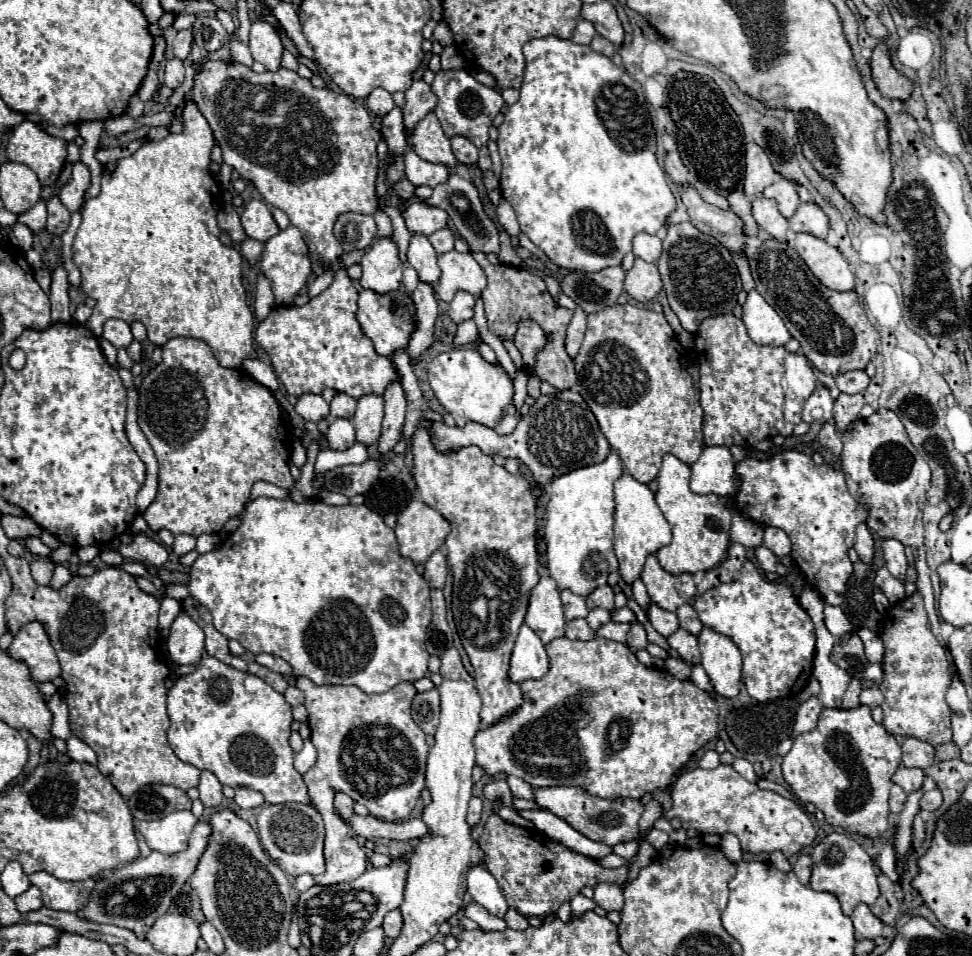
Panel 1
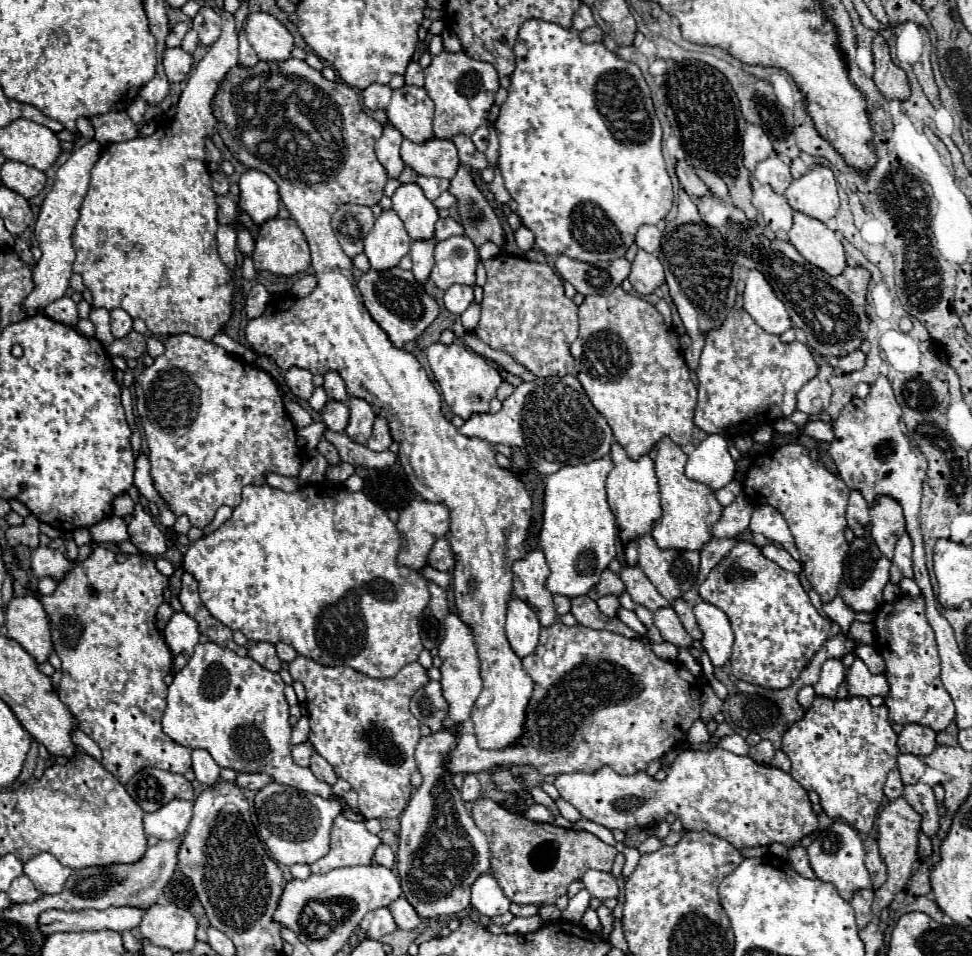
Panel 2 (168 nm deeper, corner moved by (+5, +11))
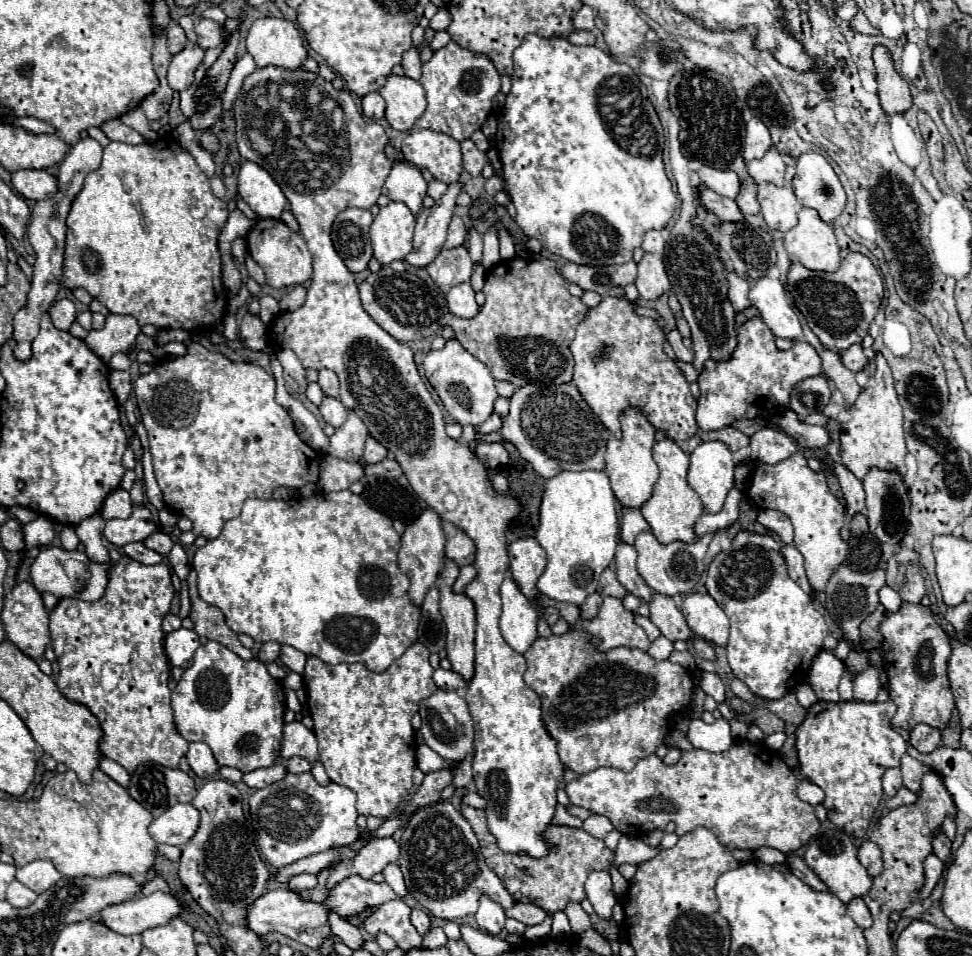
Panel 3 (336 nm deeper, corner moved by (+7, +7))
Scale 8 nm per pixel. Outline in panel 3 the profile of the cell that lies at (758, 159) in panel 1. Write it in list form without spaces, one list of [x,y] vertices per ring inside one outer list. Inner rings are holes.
[[[751,118],[747,122],[747,136],[745,136],[745,152],[743,152],[745,162],[761,158],[769,148],[771,148],[771,136],[767,126],[761,120]]]

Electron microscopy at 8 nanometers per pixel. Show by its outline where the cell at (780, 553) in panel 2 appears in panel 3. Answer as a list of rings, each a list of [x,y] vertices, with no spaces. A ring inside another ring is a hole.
[[[783,546],[781,554],[787,560],[787,568],[789,568],[789,576],[807,592],[807,594],[815,594],[815,590],[811,588],[807,576],[805,576],[805,566],[803,566],[803,556],[795,546]]]

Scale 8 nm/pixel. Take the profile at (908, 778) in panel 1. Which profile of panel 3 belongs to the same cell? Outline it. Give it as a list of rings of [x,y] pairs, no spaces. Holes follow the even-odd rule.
[[[905,754],[905,756],[901,758],[903,786],[905,786],[905,788],[909,788],[911,792],[917,792],[917,790],[919,790],[919,786],[921,786],[923,770],[925,770],[925,766],[923,766],[919,760],[915,760],[915,758],[911,758],[909,754]]]

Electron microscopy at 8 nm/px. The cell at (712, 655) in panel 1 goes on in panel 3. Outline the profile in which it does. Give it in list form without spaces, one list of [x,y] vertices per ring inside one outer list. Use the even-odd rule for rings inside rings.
[[[693,592],[683,598],[681,608],[689,628],[693,634],[713,642],[717,646],[725,646],[729,640],[729,620],[721,606],[705,592]]]

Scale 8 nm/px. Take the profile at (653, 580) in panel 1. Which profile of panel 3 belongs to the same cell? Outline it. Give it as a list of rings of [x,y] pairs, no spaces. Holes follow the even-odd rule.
[[[641,532],[635,538],[635,548],[639,552],[637,558],[637,570],[641,574],[641,578],[647,582],[647,586],[659,594],[665,596],[673,596],[673,594],[687,594],[693,590],[693,586],[697,584],[697,580],[703,574],[703,558],[707,552],[707,546],[711,542],[713,534],[705,534],[701,538],[697,538],[693,544],[685,544],[685,542],[671,542],[671,544],[661,544],[653,532]]]

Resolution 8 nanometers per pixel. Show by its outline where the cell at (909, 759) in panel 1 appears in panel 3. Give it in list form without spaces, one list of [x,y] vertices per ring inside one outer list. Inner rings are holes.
[[[917,724],[911,730],[911,740],[909,740],[919,752],[933,752],[935,748],[941,746],[941,732],[933,726],[927,724]]]

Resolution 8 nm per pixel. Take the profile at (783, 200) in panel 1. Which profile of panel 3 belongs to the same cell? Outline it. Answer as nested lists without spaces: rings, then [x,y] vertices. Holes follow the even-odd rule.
[[[769,148],[765,152],[763,158],[759,160],[751,160],[747,164],[747,170],[751,174],[751,178],[761,184],[761,182],[771,182],[775,186],[785,186],[785,162],[783,162],[783,156],[777,152],[777,148]]]

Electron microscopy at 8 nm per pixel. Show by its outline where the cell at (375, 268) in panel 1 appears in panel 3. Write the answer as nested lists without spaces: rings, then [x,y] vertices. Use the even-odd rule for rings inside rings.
[[[389,202],[379,210],[371,224],[371,244],[373,256],[383,264],[391,264],[393,260],[403,260],[411,252],[413,242],[415,216],[401,202]]]

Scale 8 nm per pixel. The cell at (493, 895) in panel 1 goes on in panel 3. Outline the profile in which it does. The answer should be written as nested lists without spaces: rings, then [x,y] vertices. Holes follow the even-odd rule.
[[[481,896],[479,910],[475,912],[475,922],[481,930],[485,930],[487,934],[497,936],[505,926],[505,918],[507,918],[505,910],[497,902],[493,902],[487,896]]]

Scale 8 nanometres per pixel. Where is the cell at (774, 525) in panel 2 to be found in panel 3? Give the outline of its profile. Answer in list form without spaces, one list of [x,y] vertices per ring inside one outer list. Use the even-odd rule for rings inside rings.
[[[763,510],[757,518],[769,532],[773,532],[783,544],[793,544],[793,524],[789,516],[779,510]]]

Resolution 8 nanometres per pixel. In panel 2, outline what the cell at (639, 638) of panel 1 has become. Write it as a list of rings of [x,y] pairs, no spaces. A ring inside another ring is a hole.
[[[577,596],[571,600],[571,614],[581,626],[595,628],[595,630],[609,630],[627,638],[643,638],[635,630],[631,630],[627,624],[623,624],[619,618],[607,618],[599,612],[595,602],[589,596]]]

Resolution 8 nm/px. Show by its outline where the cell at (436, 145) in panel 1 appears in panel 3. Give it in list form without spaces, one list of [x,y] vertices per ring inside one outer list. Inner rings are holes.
[[[391,74],[379,94],[387,102],[385,118],[395,130],[411,130],[427,108],[423,86],[409,76]]]

